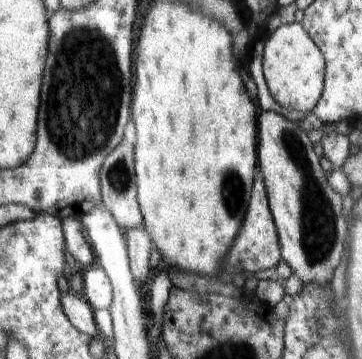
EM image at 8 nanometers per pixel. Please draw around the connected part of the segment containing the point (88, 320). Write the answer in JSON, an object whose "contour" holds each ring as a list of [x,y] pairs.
{"contour":[[[72,291],[61,292],[61,306],[66,317],[76,329],[89,335],[90,339],[101,336],[94,321],[94,311],[82,295]]]}

